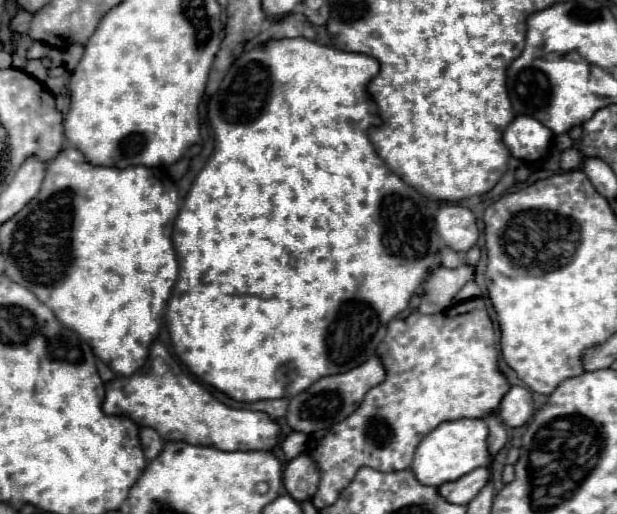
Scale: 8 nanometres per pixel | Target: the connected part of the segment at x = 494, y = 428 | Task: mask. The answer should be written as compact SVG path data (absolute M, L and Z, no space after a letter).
M489 413L485 417L485 423L489 427L489 439L487 439L487 447L489 447L489 455L491 455L491 463L487 467L493 467L493 459L497 457L497 453L505 447L507 443L507 431L505 425L499 421L497 413Z

